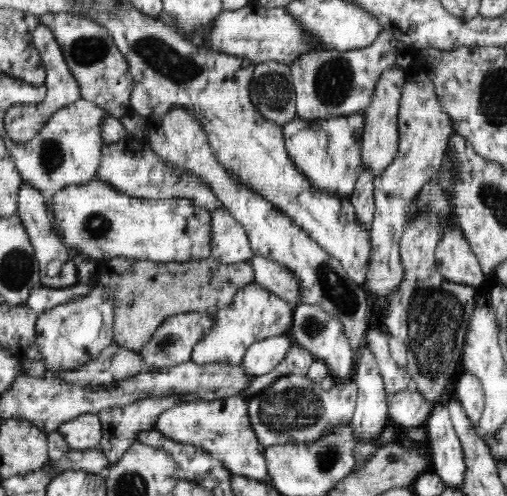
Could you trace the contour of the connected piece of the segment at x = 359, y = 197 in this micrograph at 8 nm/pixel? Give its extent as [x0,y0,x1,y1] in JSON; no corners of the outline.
[351,168,375,231]

